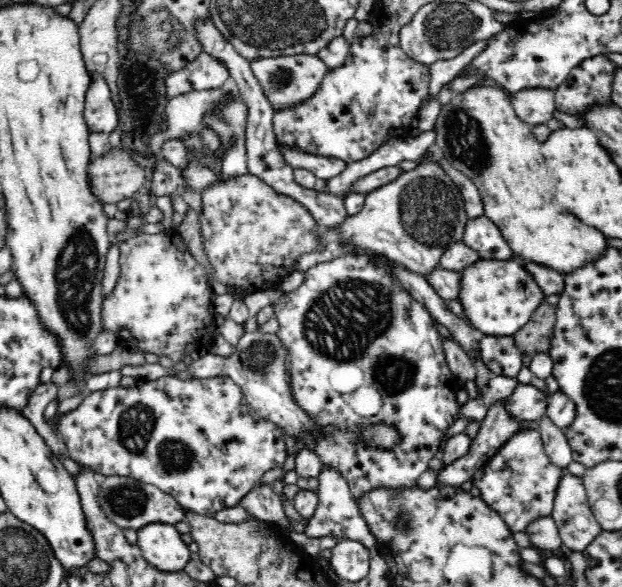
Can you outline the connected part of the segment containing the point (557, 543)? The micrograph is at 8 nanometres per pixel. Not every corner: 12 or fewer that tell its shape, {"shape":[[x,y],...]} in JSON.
{"shape":[[552,516],[539,517],[526,528],[532,547],[545,555],[562,546]]}

